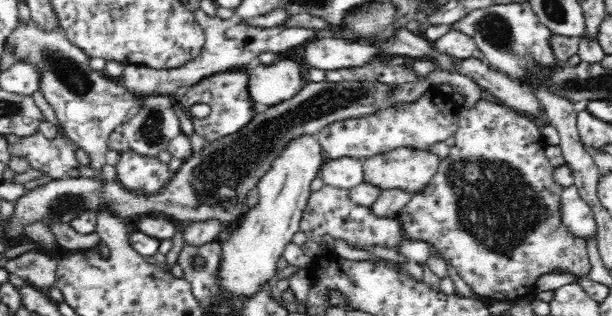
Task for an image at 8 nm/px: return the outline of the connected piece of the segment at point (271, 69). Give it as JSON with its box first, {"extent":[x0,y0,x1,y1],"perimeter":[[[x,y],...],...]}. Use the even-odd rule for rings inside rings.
{"extent":[248,55,304,107],"perimeter":[[[282,55],[274,63],[258,65],[248,73],[251,97],[269,107],[292,98],[304,86],[298,62]]]}

